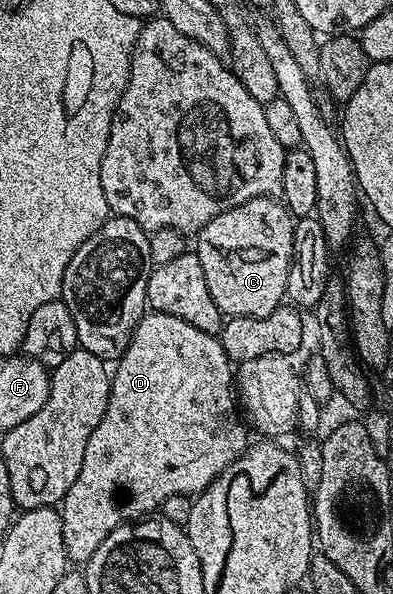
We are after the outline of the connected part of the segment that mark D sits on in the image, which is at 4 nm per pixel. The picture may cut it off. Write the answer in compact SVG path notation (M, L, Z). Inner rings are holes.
M149 310L138 321L138 325L130 337L130 345L124 350L124 354L120 356L115 364L110 378L112 391L108 395L106 413L102 417L102 421L98 421L94 433L90 433L90 441L86 441L86 457L82 457L82 469L78 473L78 481L74 481L74 485L70 485L64 502L59 508L62 517L62 541L66 545L69 564L72 565L87 564L88 559L94 557L94 549L98 549L98 545L102 545L102 541L106 541L106 537L110 537L110 533L114 529L118 529L125 521L139 521L159 512L167 499L175 495L195 497L201 491L205 491L250 446L250 440L248 440L250 431L242 422L242 415L238 410L232 360L226 357L226 353L216 335L202 333L202 329L194 329L194 325L190 325L190 321L182 321L182 317L170 317L170 313L158 313Z

